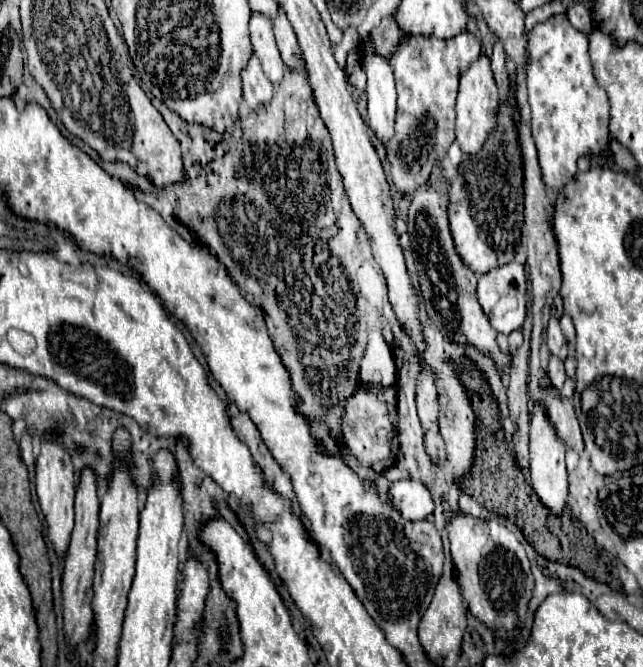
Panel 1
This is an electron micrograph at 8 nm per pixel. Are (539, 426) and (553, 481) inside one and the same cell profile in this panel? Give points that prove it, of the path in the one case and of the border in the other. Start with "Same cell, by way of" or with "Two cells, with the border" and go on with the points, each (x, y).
Same cell, by way of (546, 454)

